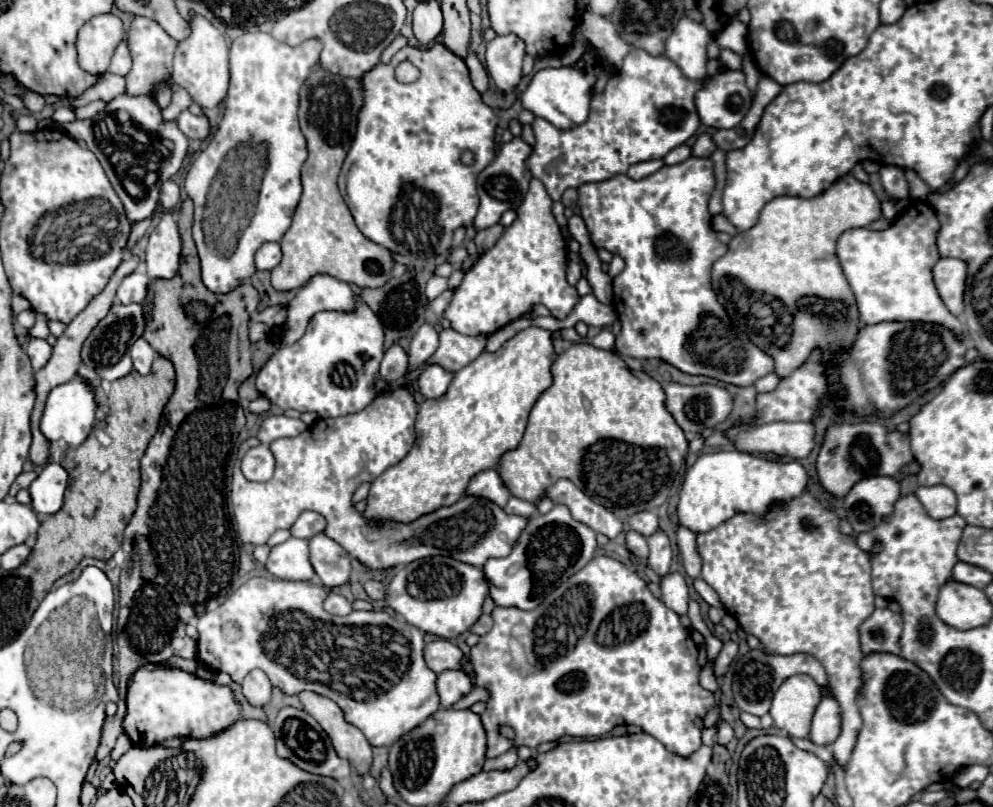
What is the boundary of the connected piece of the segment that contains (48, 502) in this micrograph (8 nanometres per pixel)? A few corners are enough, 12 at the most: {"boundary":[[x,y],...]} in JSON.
{"boundary":[[60,463],[28,487],[30,507],[42,515],[62,507],[68,473]]}

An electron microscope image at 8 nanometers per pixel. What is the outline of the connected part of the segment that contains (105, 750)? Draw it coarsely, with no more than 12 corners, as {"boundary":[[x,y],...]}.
{"boundary":[[124,705],[116,715],[104,719],[100,744],[95,757],[110,755],[122,735]]}

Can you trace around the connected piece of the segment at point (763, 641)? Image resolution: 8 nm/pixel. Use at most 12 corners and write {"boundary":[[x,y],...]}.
{"boundary":[[808,491],[698,533],[700,577],[768,655],[808,653],[862,727],[872,555]]}

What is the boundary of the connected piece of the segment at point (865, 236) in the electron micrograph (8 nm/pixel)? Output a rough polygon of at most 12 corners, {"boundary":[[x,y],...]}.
{"boundary":[[910,201],[888,229],[848,229],[836,255],[862,323],[962,323],[932,267],[940,223]]}

